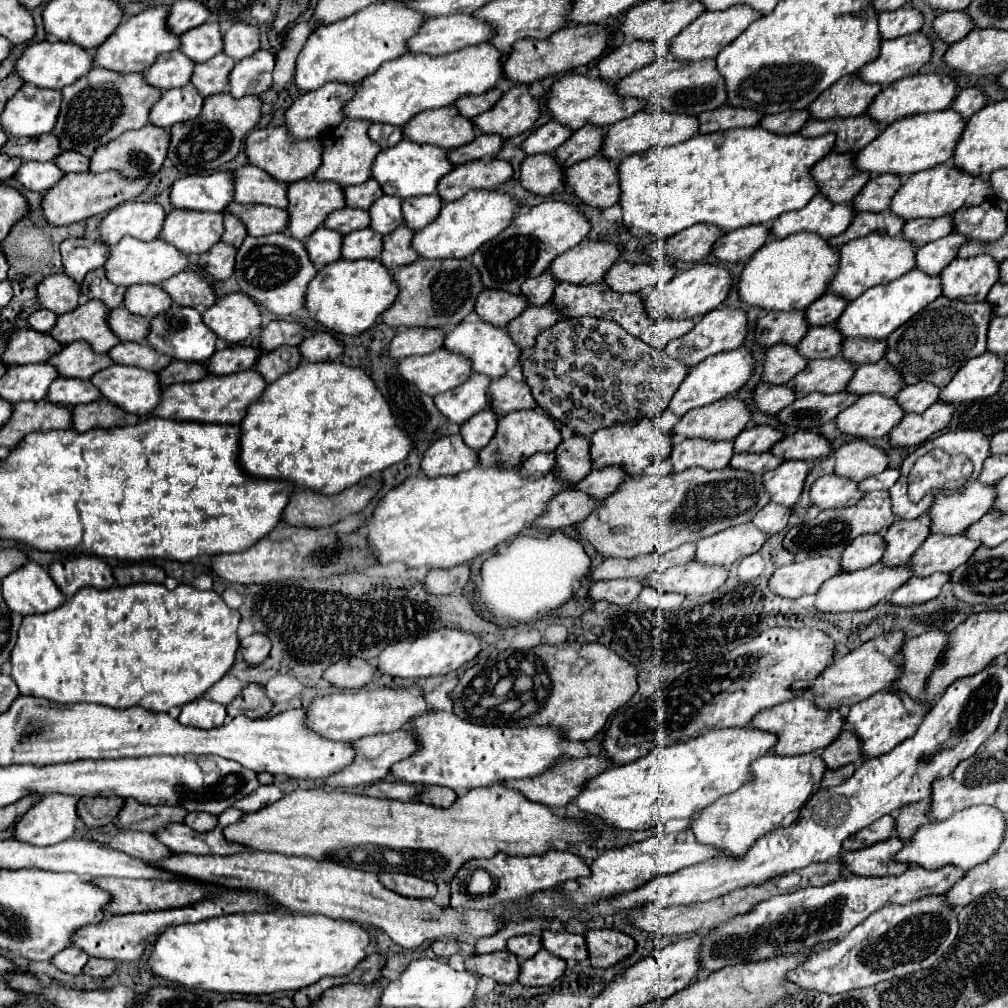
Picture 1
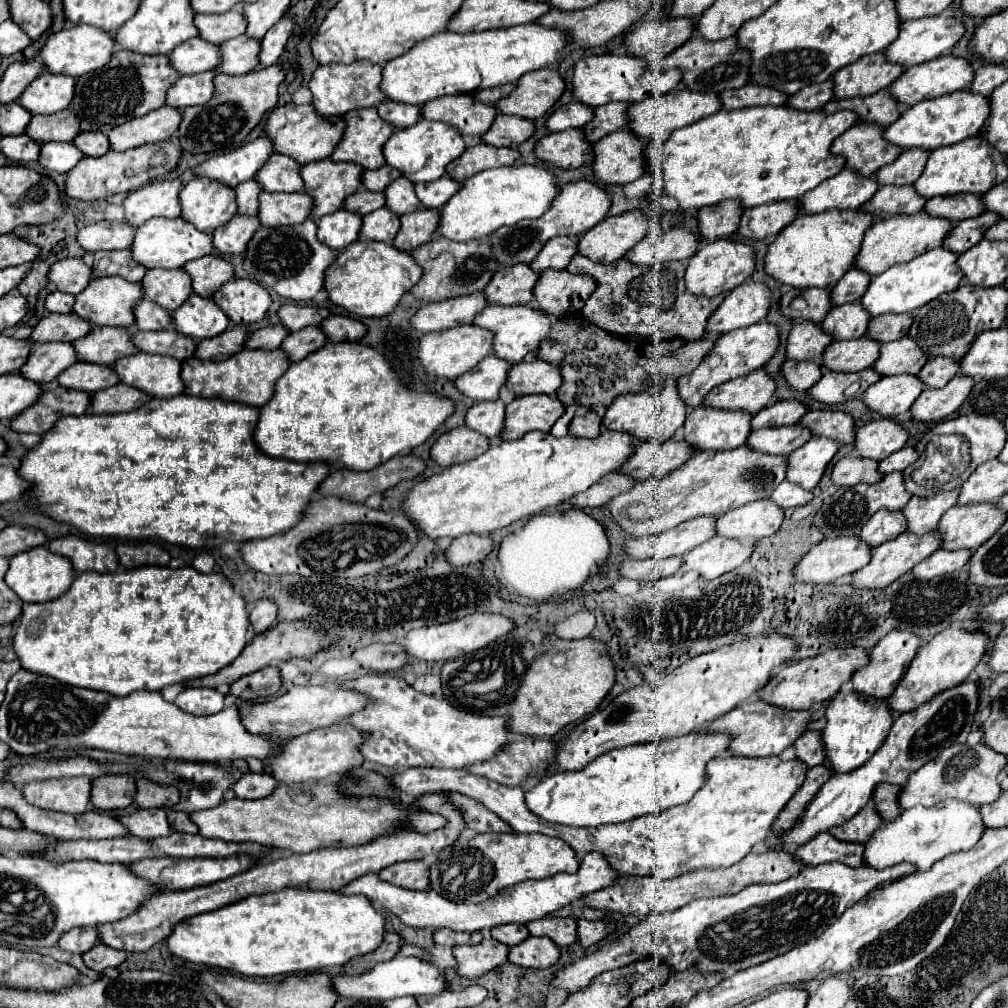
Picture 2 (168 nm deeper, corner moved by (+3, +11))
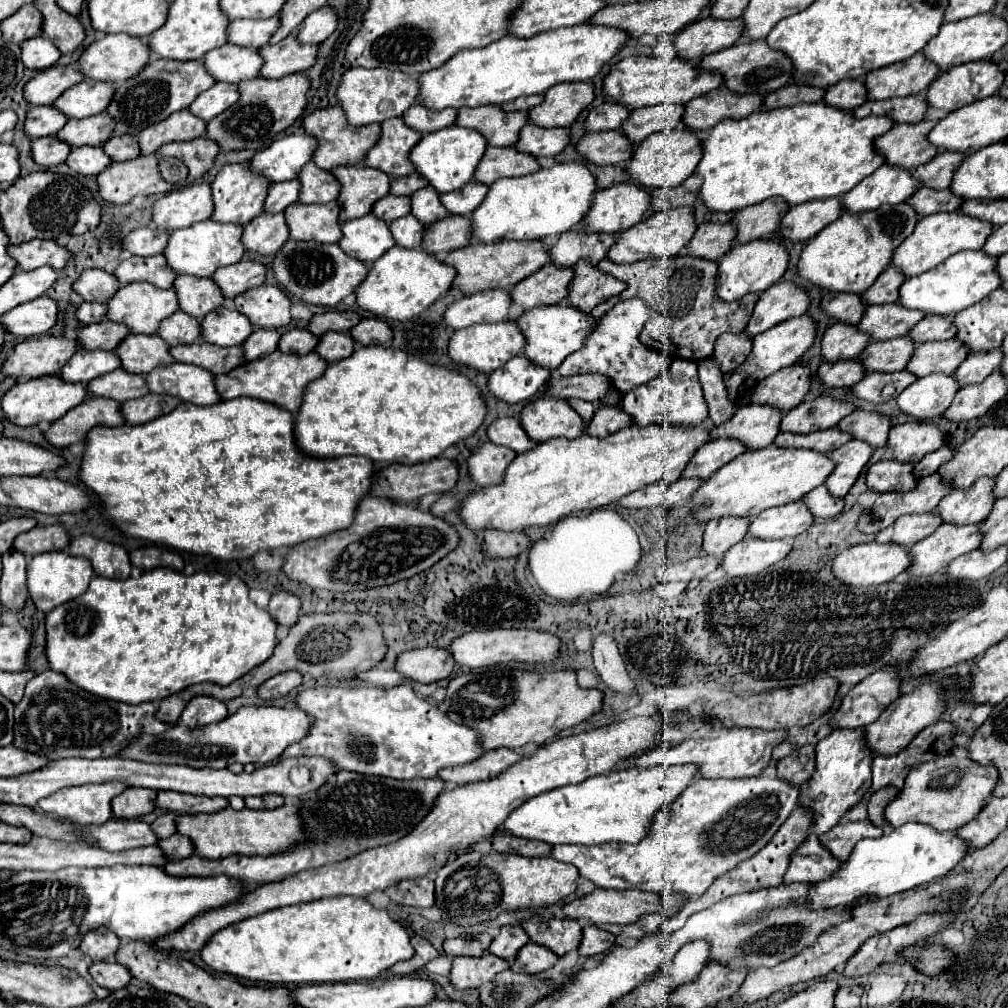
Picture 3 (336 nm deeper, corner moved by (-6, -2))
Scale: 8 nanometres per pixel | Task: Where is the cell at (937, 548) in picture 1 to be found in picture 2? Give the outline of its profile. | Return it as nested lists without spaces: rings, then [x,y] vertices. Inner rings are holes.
[[[971,502],[947,510],[937,530],[945,536],[943,548],[977,550],[1003,526],[1005,520],[1005,510],[997,508],[993,502]]]

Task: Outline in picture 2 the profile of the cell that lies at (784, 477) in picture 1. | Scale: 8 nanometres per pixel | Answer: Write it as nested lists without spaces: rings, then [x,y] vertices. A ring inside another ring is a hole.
[[[811,438],[805,446],[787,456],[787,480],[805,486],[805,490],[813,490],[839,452],[839,446],[841,442],[835,438]]]

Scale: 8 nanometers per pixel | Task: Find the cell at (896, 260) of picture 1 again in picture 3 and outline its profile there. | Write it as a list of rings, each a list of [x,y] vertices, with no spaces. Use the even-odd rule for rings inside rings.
[[[936,213],[936,215],[926,215],[916,223],[916,229],[906,241],[900,243],[898,251],[894,251],[894,259],[890,261],[894,267],[900,267],[900,271],[906,277],[920,275],[942,261],[946,261],[950,255],[958,251],[968,251],[968,249],[982,249],[986,237],[992,233],[992,225],[962,213]]]

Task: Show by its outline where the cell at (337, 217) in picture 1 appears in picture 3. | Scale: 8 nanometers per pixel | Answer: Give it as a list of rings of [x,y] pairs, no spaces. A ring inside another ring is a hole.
[[[386,195],[380,201],[376,201],[372,207],[372,215],[386,221],[386,223],[392,223],[394,219],[400,219],[408,213],[410,213],[410,197]]]

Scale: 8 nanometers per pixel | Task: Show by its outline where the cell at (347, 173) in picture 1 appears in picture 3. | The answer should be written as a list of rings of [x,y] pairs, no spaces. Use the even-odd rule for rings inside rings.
[[[386,119],[382,125],[382,133],[376,145],[366,153],[362,165],[380,169],[390,177],[404,177],[414,173],[412,163],[408,161],[410,149],[420,141],[418,131],[410,131],[402,119]]]

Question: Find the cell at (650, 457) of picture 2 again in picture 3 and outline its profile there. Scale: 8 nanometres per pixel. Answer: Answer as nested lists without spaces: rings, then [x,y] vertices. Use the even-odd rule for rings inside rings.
[[[712,439],[712,443],[704,443],[696,451],[696,455],[684,467],[682,479],[708,479],[714,471],[740,453],[744,453],[742,443],[732,439]]]

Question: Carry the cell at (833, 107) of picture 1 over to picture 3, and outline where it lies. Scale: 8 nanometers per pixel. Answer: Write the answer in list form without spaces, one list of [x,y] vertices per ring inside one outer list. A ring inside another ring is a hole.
[[[922,53],[914,59],[894,63],[894,67],[882,67],[882,71],[870,71],[866,75],[866,91],[870,91],[868,101],[882,101],[892,97],[918,95],[928,89],[932,79],[940,73],[932,61],[924,59]]]

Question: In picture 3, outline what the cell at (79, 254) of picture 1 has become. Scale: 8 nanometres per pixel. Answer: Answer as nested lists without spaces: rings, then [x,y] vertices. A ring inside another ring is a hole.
[[[140,227],[140,229],[134,229],[130,235],[126,235],[126,239],[122,241],[122,251],[128,251],[140,257],[158,255],[164,251],[166,239],[168,239],[168,233],[162,229]]]

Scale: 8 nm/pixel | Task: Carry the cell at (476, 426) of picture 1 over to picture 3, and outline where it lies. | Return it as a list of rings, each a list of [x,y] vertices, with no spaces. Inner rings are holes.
[[[502,417],[502,419],[492,421],[488,425],[486,433],[488,433],[490,441],[494,441],[496,445],[502,445],[502,447],[506,445],[516,453],[524,453],[524,451],[530,451],[532,447],[536,447],[536,443],[532,439],[528,439],[520,421],[514,417]]]

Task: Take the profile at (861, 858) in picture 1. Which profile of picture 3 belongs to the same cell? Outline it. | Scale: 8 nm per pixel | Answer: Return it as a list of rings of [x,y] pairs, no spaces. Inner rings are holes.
[[[808,835],[802,847],[792,855],[788,871],[784,875],[784,883],[796,881],[822,881],[834,875],[840,869],[840,861],[818,843],[816,835]]]

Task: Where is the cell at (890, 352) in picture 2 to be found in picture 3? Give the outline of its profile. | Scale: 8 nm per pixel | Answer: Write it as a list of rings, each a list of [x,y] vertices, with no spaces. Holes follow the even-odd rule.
[[[928,341],[914,349],[906,371],[912,371],[914,377],[926,377],[930,373],[952,375],[958,365],[968,357],[968,349],[956,341]]]

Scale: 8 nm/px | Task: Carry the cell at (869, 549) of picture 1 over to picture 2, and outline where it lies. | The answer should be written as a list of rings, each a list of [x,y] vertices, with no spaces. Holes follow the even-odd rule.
[[[881,508],[877,514],[871,516],[871,520],[861,530],[861,540],[869,546],[879,546],[881,542],[893,540],[899,534],[907,530],[907,518],[901,510],[887,510]]]

